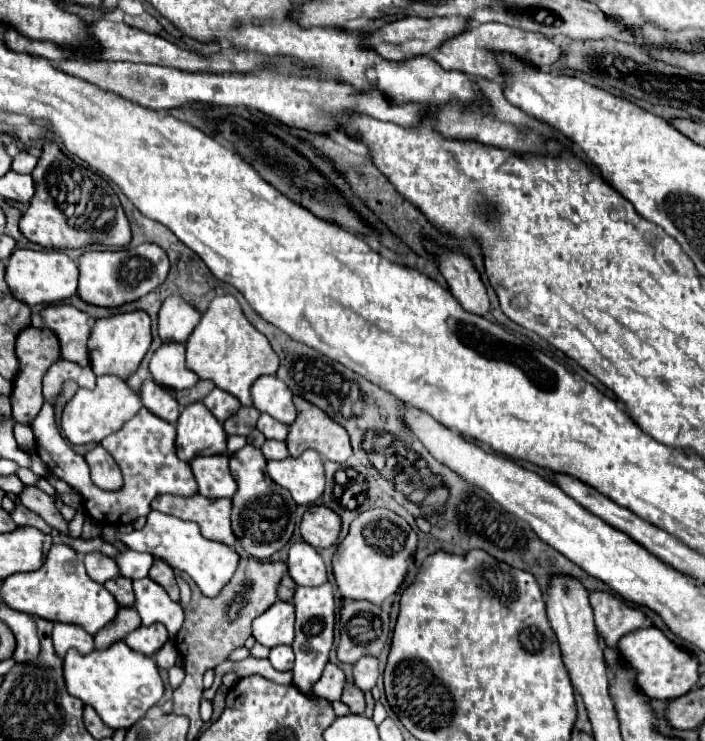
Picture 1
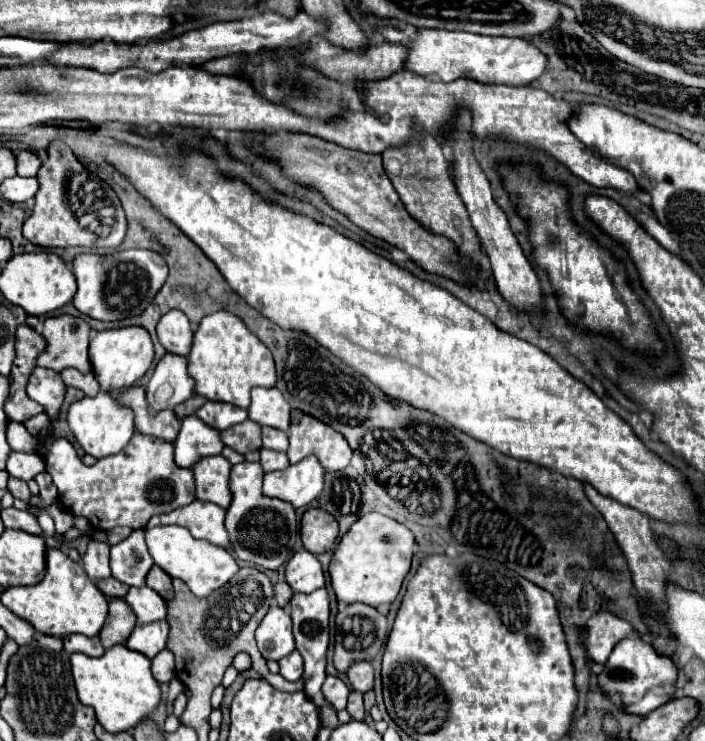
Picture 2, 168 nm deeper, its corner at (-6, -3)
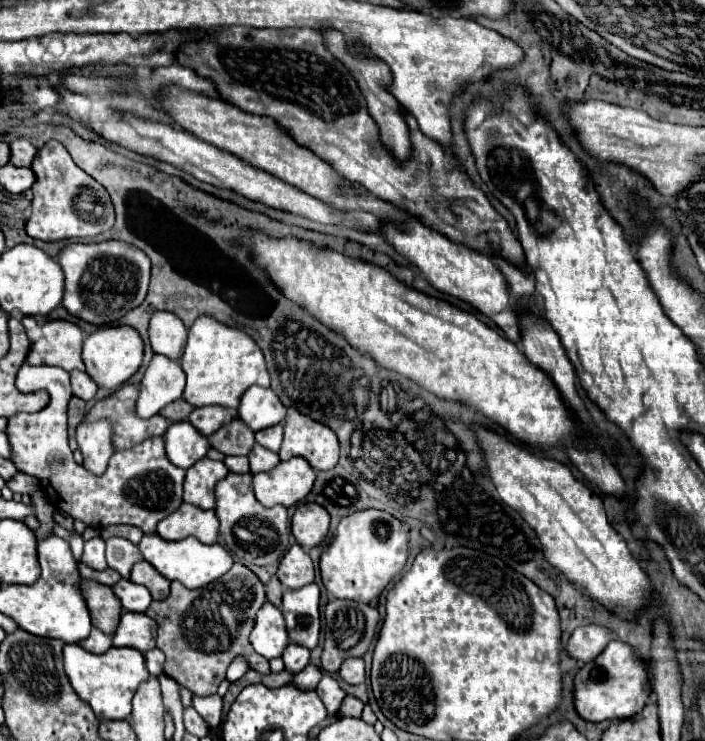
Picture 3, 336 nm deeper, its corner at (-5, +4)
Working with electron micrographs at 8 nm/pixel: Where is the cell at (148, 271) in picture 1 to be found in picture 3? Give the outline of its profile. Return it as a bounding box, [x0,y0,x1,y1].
[59,241,151,325]

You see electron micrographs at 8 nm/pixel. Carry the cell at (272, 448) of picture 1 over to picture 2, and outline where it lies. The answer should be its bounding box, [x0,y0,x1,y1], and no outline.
[260,448,290,472]

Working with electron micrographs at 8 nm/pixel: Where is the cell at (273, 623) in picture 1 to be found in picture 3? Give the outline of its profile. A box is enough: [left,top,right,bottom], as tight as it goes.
[251,603,289,659]

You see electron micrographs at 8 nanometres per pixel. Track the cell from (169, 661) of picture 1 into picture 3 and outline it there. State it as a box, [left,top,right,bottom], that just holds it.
[145,649,165,677]

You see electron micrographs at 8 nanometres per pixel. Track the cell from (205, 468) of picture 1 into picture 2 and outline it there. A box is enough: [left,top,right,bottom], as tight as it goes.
[192,456,232,508]

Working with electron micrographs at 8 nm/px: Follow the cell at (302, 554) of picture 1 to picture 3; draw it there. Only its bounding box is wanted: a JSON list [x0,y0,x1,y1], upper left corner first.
[277,545,315,589]

